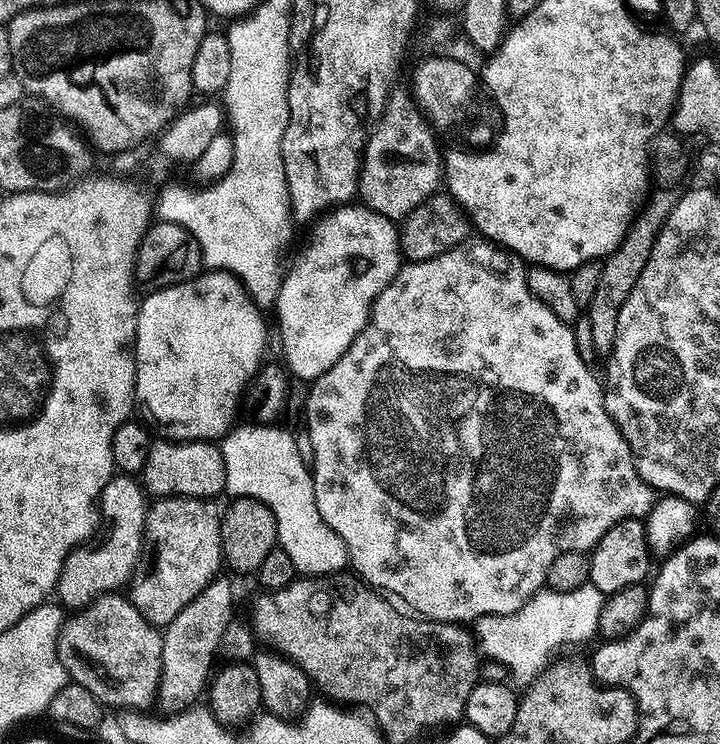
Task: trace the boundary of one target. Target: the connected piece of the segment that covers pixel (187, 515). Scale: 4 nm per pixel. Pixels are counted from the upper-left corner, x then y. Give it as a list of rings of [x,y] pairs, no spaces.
[[[165,496],[156,498],[148,505],[146,522],[144,523],[144,551],[132,574],[130,587],[127,589],[127,599],[151,624],[166,626],[202,594],[202,590],[211,580],[217,579],[219,568],[222,568],[220,547],[221,505],[216,505],[215,499],[199,500],[189,496]]]

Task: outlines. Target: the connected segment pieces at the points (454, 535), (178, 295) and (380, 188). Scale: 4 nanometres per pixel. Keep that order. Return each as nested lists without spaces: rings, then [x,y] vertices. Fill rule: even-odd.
[[[469,238],[460,247],[446,250],[429,260],[414,260],[405,263],[399,274],[389,282],[386,290],[382,290],[382,294],[378,294],[378,298],[372,304],[372,311],[368,314],[368,325],[357,334],[352,345],[346,350],[346,354],[342,354],[342,358],[338,358],[338,362],[334,362],[334,366],[330,366],[330,370],[326,370],[326,374],[311,381],[309,388],[312,389],[308,392],[308,444],[312,447],[310,471],[314,486],[314,502],[318,506],[318,514],[322,514],[326,526],[330,526],[330,530],[334,530],[334,534],[338,534],[338,538],[342,538],[348,551],[351,567],[353,569],[356,567],[354,569],[355,575],[363,580],[368,587],[377,589],[389,597],[401,596],[409,604],[407,607],[421,617],[449,622],[468,622],[464,620],[475,622],[481,616],[505,616],[511,612],[517,612],[532,596],[541,591],[540,587],[543,589],[547,585],[550,564],[554,562],[554,558],[558,558],[558,554],[588,552],[595,548],[596,543],[606,534],[606,530],[610,530],[618,522],[647,517],[654,503],[653,489],[649,488],[646,481],[638,474],[632,448],[626,437],[620,433],[620,427],[614,422],[612,415],[606,410],[604,388],[601,381],[600,384],[596,381],[596,376],[592,371],[589,364],[582,362],[582,358],[578,354],[578,346],[574,342],[572,328],[558,318],[554,318],[554,314],[550,314],[550,310],[546,310],[546,306],[542,306],[542,302],[538,302],[538,298],[534,298],[534,294],[530,294],[528,268],[525,261],[514,255],[513,252],[509,252],[508,249],[483,238]]]
[[[204,270],[192,280],[149,291],[145,296],[148,297],[138,304],[134,345],[134,400],[139,411],[140,408],[144,411],[143,419],[165,440],[219,441],[233,427],[232,419],[236,412],[238,416],[238,405],[248,383],[265,359],[268,328],[260,317],[263,316],[261,309],[248,296],[239,278],[225,271]]]
[[[393,91],[364,141],[358,181],[358,196],[364,207],[399,222],[415,208],[431,201],[428,199],[442,184],[442,152],[436,149],[431,131],[429,121],[411,95],[407,91]]]

